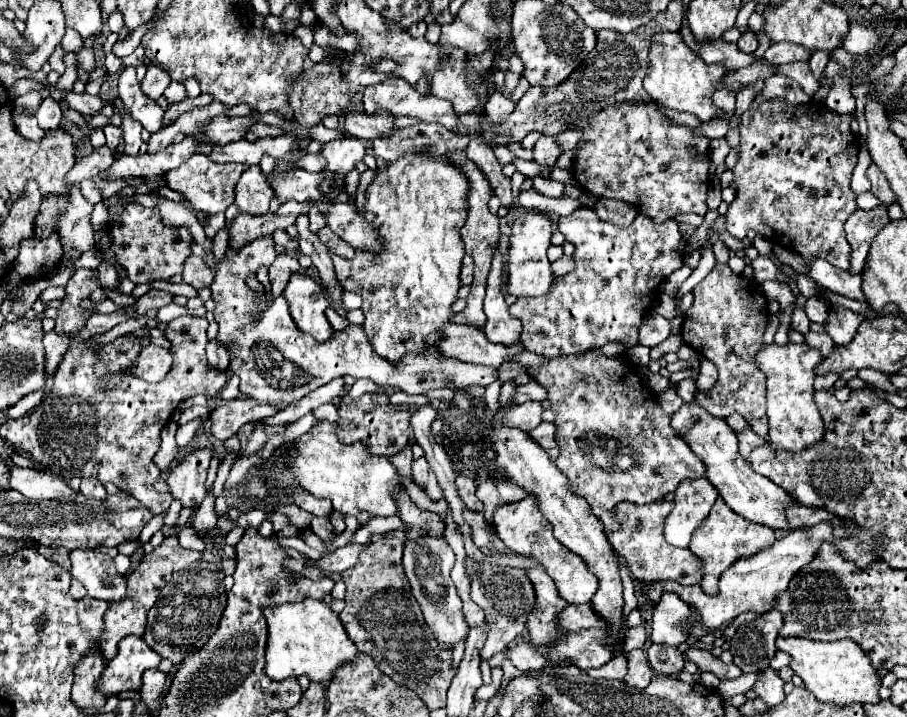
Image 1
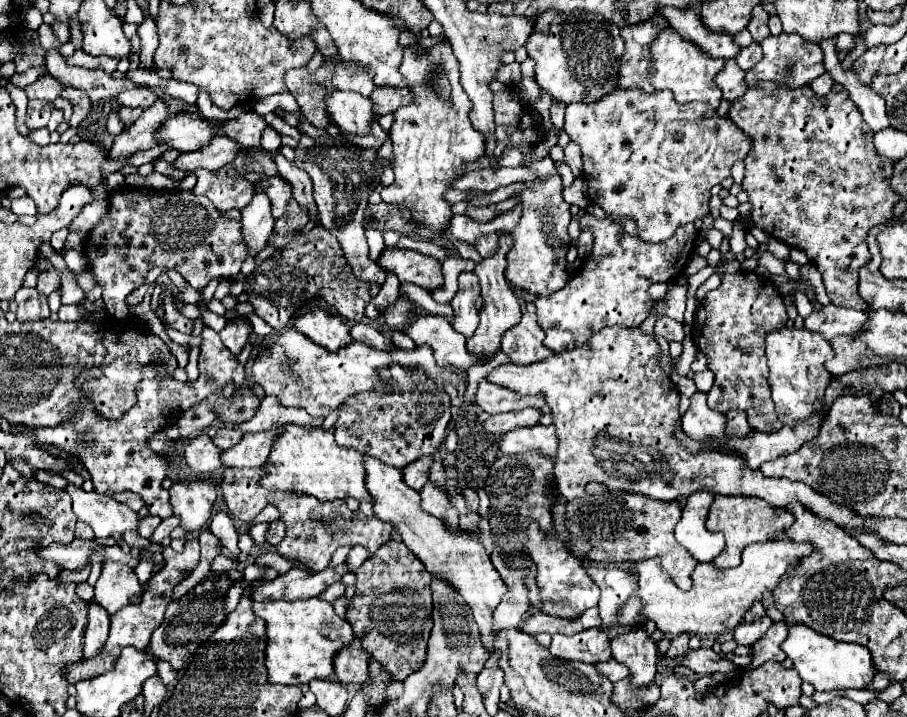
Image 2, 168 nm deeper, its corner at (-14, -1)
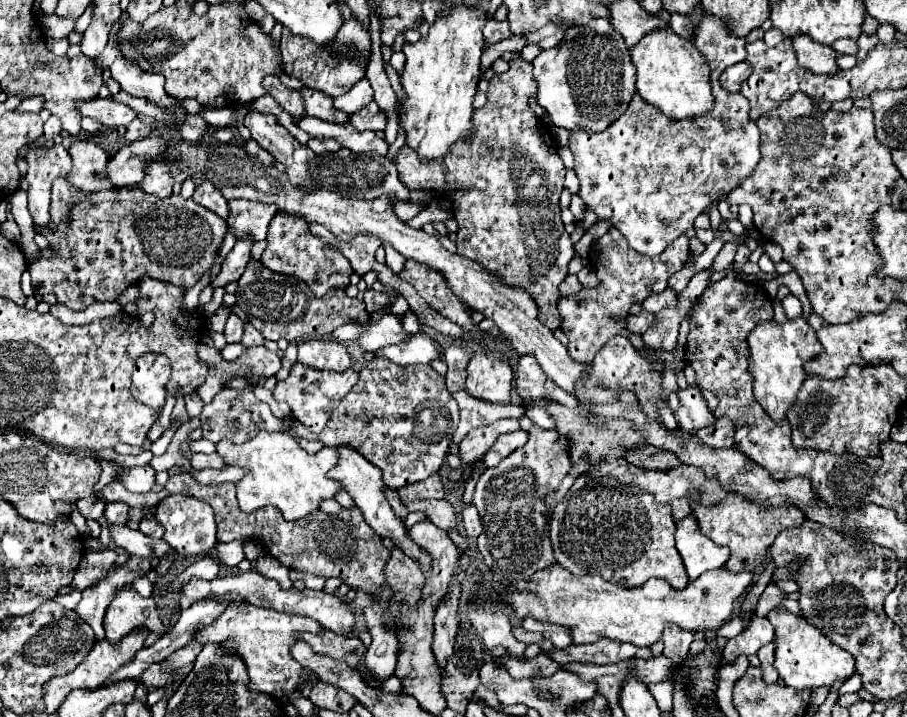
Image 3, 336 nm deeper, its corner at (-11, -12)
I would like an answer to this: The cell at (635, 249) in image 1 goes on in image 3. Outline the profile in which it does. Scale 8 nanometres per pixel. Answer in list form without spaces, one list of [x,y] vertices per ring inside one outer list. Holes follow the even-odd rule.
[[[615,227],[602,236],[589,253],[589,261],[597,270],[599,286],[597,288],[581,288],[573,296],[563,296],[559,300],[561,314],[561,330],[569,338],[569,356],[575,362],[591,362],[593,354],[613,336],[617,336],[625,328],[625,318],[633,302],[643,302],[647,296],[655,292],[663,292],[667,288],[667,280],[671,274],[683,268],[689,256],[689,238],[681,236],[671,244],[661,258],[649,258],[633,252],[624,236]]]

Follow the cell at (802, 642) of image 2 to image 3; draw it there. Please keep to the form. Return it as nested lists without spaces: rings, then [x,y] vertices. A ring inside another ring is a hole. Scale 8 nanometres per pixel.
[[[775,608],[767,614],[767,620],[775,626],[775,668],[787,686],[795,690],[815,690],[821,686],[831,688],[837,680],[847,680],[855,674],[855,658],[843,648],[831,644],[801,616],[789,614],[785,608]]]

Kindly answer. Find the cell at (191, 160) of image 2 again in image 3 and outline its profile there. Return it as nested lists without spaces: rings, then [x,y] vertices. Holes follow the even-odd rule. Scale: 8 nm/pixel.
[[[153,164],[149,166],[149,174],[139,182],[147,194],[157,194],[159,198],[167,198],[173,194],[173,174],[171,164]]]

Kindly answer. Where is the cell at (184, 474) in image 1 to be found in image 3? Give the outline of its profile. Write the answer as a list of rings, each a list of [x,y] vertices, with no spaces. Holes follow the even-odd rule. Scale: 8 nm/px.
[[[175,494],[175,496],[167,496],[159,502],[157,506],[157,514],[155,514],[157,522],[165,528],[165,536],[163,540],[177,550],[179,556],[193,556],[193,554],[205,554],[209,552],[217,538],[215,538],[215,518],[213,518],[213,508],[193,496],[183,496],[183,494]]]

